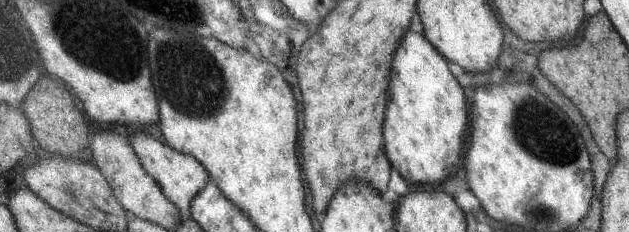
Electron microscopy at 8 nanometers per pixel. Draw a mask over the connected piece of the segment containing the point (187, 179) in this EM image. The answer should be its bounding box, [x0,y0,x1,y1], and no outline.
[127,132,208,215]

